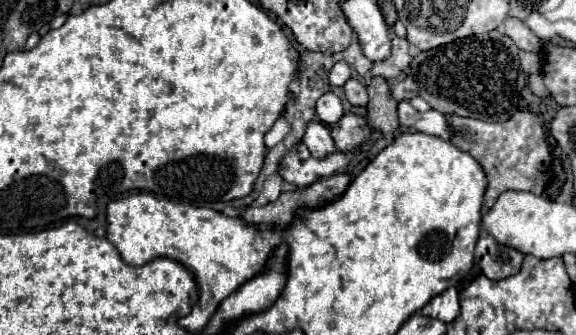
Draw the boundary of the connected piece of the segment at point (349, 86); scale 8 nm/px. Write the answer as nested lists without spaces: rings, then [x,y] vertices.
[[[349,78],[343,84],[343,92],[353,106],[365,106],[367,104],[367,88],[357,78]]]

